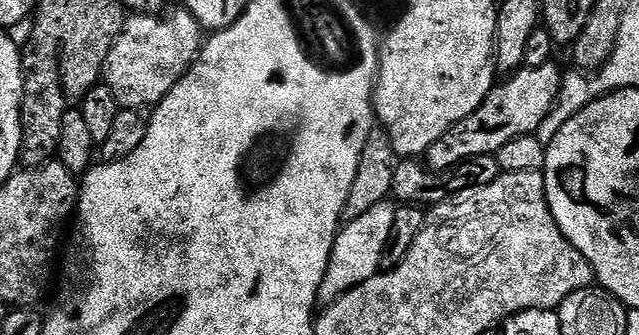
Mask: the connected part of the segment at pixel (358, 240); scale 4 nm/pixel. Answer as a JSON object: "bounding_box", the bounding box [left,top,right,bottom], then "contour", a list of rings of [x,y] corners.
{"bounding_box":[318,200,396,306],"contour":[[[385,200],[377,203],[377,207],[369,207],[365,215],[346,222],[340,228],[333,243],[333,251],[329,255],[329,267],[325,267],[325,279],[321,279],[318,300],[320,306],[332,305],[340,295],[373,279],[381,272],[382,251],[389,240],[395,210],[396,206],[390,200]]]}

